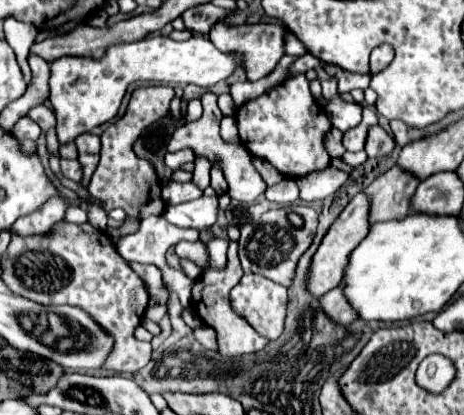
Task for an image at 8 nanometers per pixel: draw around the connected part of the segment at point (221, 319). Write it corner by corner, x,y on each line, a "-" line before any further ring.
229,241
229,251
227,251
227,265
225,269
207,269
203,271
193,287
193,299
191,299
191,307
199,313
199,317
203,319
205,325
213,327
219,335
219,353
227,355
227,357
239,357
239,355
249,355
249,353
257,353
263,351
269,345
269,339
259,335
239,313
233,311
231,301
229,301
229,291
239,283
239,279
243,277
243,269
237,257
237,243

